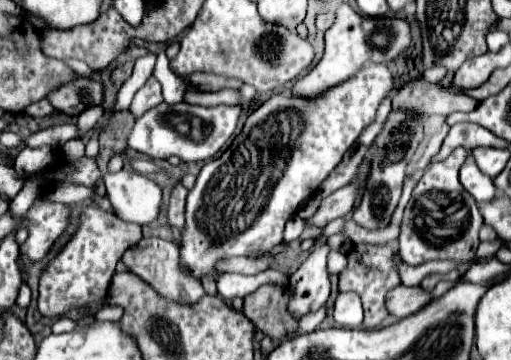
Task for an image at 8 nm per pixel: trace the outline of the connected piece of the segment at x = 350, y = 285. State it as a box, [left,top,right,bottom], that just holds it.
[338,245,400,327]

